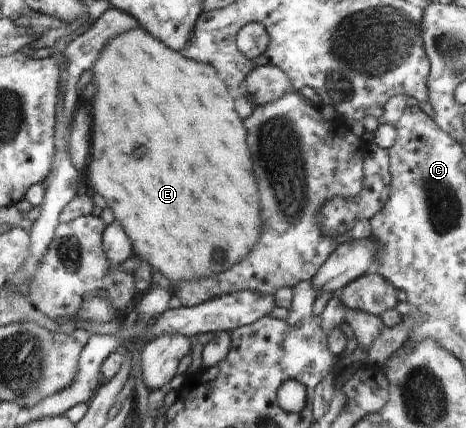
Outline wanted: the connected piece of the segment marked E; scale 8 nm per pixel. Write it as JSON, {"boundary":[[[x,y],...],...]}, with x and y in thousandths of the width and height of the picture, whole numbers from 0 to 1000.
{"boundary":[[[309,65],[275,72],[270,82],[249,86],[215,129],[202,152],[202,189],[210,199],[202,227],[202,301],[197,301],[197,371],[189,386],[189,418],[197,446],[227,465],[230,484],[245,495],[247,516],[270,542],[294,605],[318,612],[328,631],[341,631],[352,659],[386,661],[399,654],[429,654],[494,629],[517,612],[554,568],[562,540],[564,512],[558,507],[558,470],[554,470],[554,432],[541,400],[541,376],[528,339],[528,301],[521,278],[502,252],[502,224],[487,199],[468,180],[466,166],[446,150],[431,150],[395,136],[386,119],[373,119],[352,105],[337,86],[313,77]]]}

